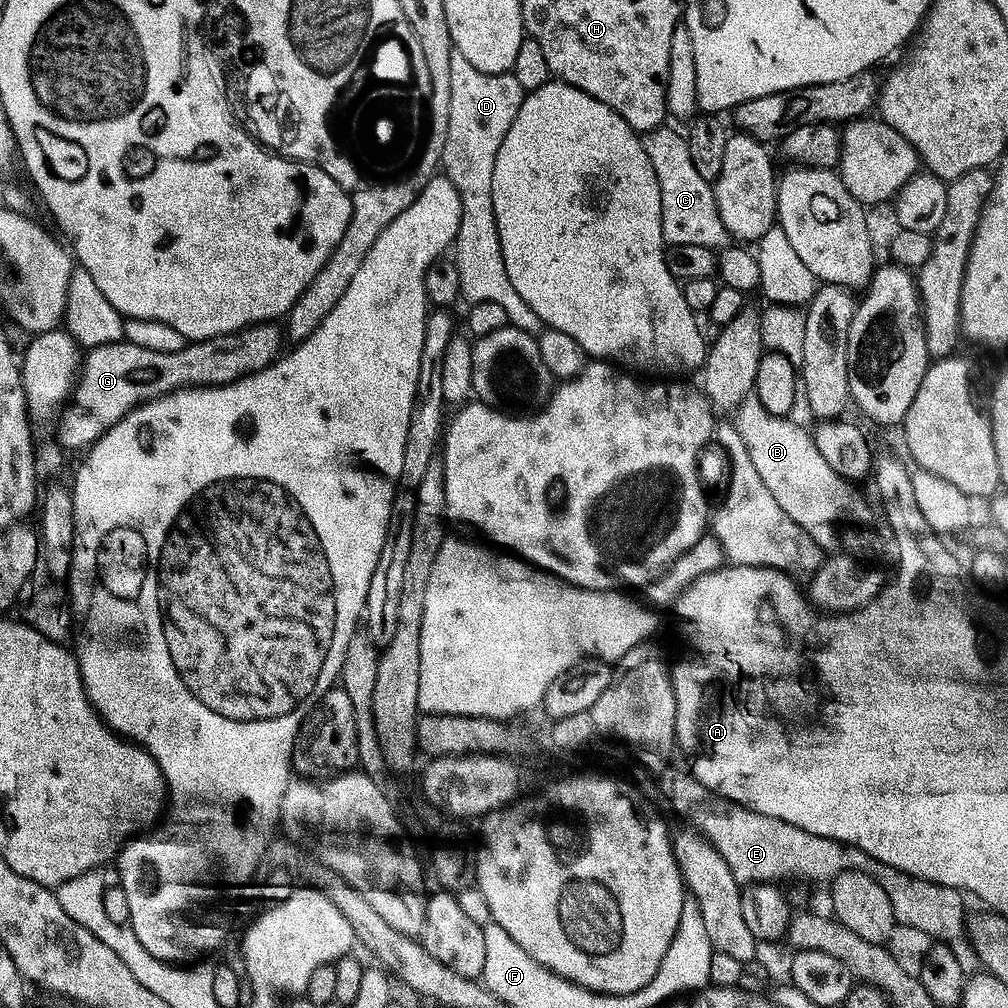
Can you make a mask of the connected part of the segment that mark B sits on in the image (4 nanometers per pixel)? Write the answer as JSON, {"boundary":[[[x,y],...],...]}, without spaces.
{"boundary":[[[755,395],[748,396],[739,408],[735,409],[734,427],[736,433],[746,442],[746,450],[750,454],[750,462],[758,470],[762,482],[766,482],[770,494],[774,494],[774,502],[814,538],[814,542],[822,550],[837,547],[838,529],[836,523],[851,512],[860,512],[864,508],[864,500],[855,492],[849,481],[840,477],[830,468],[829,463],[819,454],[812,433],[808,428],[799,428],[792,418],[775,416],[768,413],[762,402]]]}

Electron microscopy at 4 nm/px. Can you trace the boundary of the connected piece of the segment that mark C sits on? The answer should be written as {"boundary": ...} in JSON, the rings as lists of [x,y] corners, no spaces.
{"boundary":[[[669,126],[655,128],[652,132],[643,133],[642,139],[646,158],[650,158],[650,166],[654,166],[654,174],[658,174],[658,190],[662,194],[662,234],[664,243],[668,246],[689,244],[690,246],[706,246],[720,250],[729,243],[730,237],[716,206],[716,194],[713,185],[694,167],[690,158],[690,146],[687,135],[683,131],[675,132]]]}

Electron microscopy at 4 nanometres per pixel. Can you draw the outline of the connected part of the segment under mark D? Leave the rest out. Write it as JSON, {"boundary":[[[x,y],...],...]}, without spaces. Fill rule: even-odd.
{"boundary":[[[460,52],[450,54],[450,126],[446,130],[446,146],[442,150],[440,162],[443,175],[454,182],[458,196],[462,198],[462,218],[454,241],[454,259],[458,266],[460,281],[462,281],[461,297],[465,301],[468,299],[469,305],[478,302],[498,302],[498,306],[506,309],[506,318],[511,327],[536,334],[542,328],[538,314],[534,314],[534,310],[526,306],[526,301],[519,296],[518,290],[514,290],[510,282],[510,274],[506,274],[506,262],[502,258],[502,246],[494,218],[494,194],[492,193],[494,156],[498,154],[498,146],[502,146],[502,138],[506,138],[506,130],[510,130],[510,122],[514,122],[525,95],[524,87],[520,85],[518,78],[514,78],[508,72],[482,73]]]}

